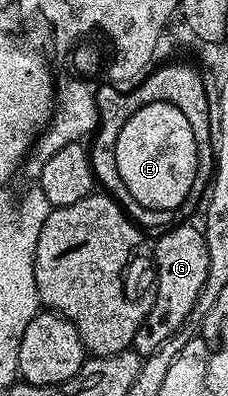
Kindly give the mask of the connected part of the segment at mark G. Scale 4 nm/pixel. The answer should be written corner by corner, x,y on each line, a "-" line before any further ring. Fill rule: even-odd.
181,222
168,230
162,231
155,240
152,249
155,261
155,291
153,308
147,318
135,330
131,348
138,356
144,358
163,346
179,326
191,314
195,306
195,298
199,298
199,290
203,290
203,282
207,282
207,242
205,233
200,227
192,228
189,222
-
162,235
162,236
161,236

